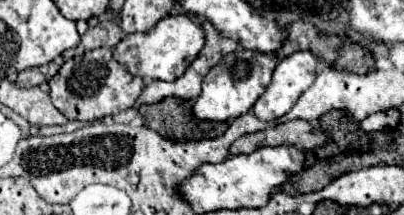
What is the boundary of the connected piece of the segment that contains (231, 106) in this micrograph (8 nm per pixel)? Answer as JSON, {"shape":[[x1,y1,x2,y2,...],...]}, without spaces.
{"shape":[[244,49,244,51,226,55,204,77,202,93,196,97,196,101,192,105,192,115,198,119,204,119,204,121,226,121,226,119,240,117,264,93,264,89,268,87,268,83,272,79,274,67,276,67,276,61,268,53]]}

